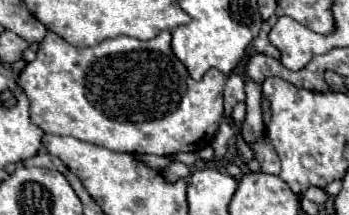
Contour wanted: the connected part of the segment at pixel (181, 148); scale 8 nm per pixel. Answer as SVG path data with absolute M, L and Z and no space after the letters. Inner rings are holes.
M47 32L37 58L19 74L19 86L31 102L31 122L47 134L67 134L83 142L103 146L113 152L127 154L159 154L197 152L209 146L223 118L223 88L227 76L211 68L199 82L189 76L185 66L171 50L171 32L161 32L153 40L137 40L129 36L109 38L91 48L77 48Z

